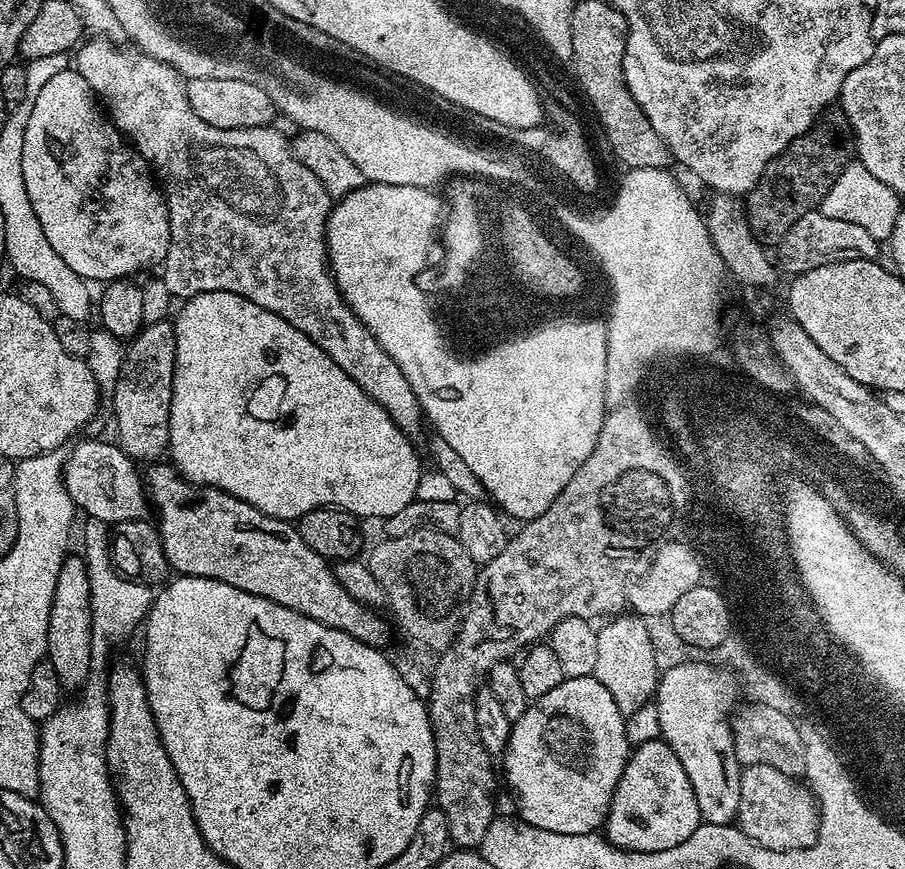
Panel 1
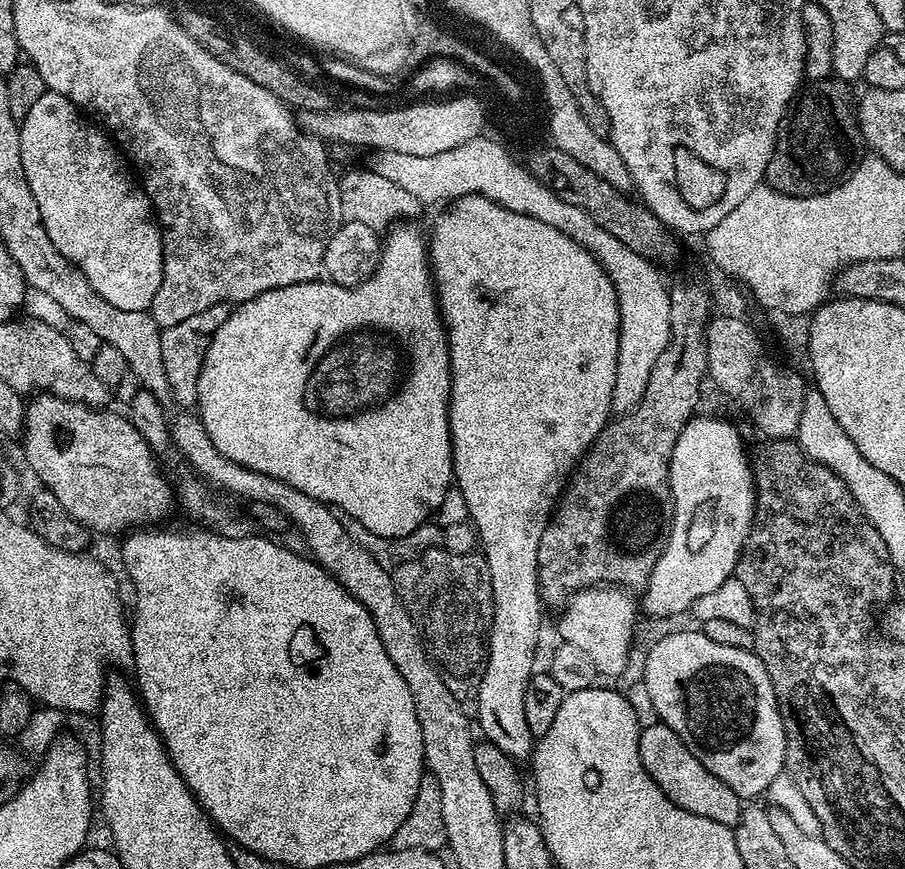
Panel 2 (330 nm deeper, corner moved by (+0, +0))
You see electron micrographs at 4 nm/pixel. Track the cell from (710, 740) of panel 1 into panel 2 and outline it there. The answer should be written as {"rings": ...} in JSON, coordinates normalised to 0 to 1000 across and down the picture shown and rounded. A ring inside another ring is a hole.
{"rings":[[[777,726],[743,727],[734,732],[716,750],[712,759],[712,792],[716,795],[716,806],[726,819],[728,827],[789,891],[789,895],[798,895],[811,914],[819,918],[827,916],[843,917],[855,895],[867,887],[866,832],[862,825],[862,815],[857,811],[855,789],[851,785],[851,776],[846,776],[846,766],[835,756],[831,748],[811,748],[811,743],[798,743],[793,739],[785,739]]]}

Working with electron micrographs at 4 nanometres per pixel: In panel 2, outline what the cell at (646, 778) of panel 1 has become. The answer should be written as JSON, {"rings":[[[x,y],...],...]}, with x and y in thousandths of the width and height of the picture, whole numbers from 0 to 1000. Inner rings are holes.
{"rings":[[[733,831],[724,832],[717,838],[716,834],[708,837],[707,840],[707,871],[714,891],[718,891],[731,914],[736,914],[736,918],[740,918],[740,923],[745,923],[754,932],[762,932],[762,937],[771,937],[812,954],[818,944],[820,918],[811,914],[811,909],[807,909],[807,904],[798,900],[798,895],[789,895],[789,891],[785,891],[785,886],[780,886],[780,881],[776,881],[776,877],[767,872],[767,868],[762,868],[758,854],[754,854],[754,849],[749,849],[749,845],[740,840],[740,835]]]}

